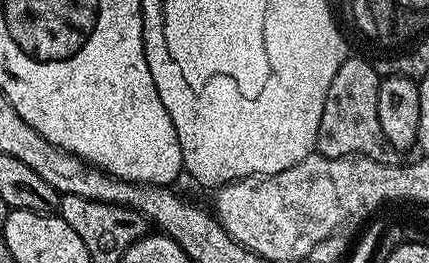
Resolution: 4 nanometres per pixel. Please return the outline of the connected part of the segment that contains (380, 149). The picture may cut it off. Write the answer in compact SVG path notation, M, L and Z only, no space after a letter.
M355 57L342 61L338 73L334 73L334 81L330 81L330 89L322 105L322 121L318 121L316 151L319 154L335 159L363 157L384 161L389 158L390 148L382 133L382 125L378 125L380 80L381 76L377 75L371 62Z

